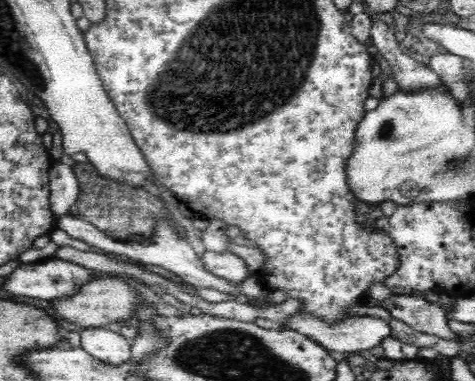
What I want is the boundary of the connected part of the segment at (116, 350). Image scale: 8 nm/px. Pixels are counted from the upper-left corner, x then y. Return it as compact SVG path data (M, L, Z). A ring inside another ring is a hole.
M88 327L80 332L81 347L106 364L119 365L130 359L133 340L126 339L112 327Z

